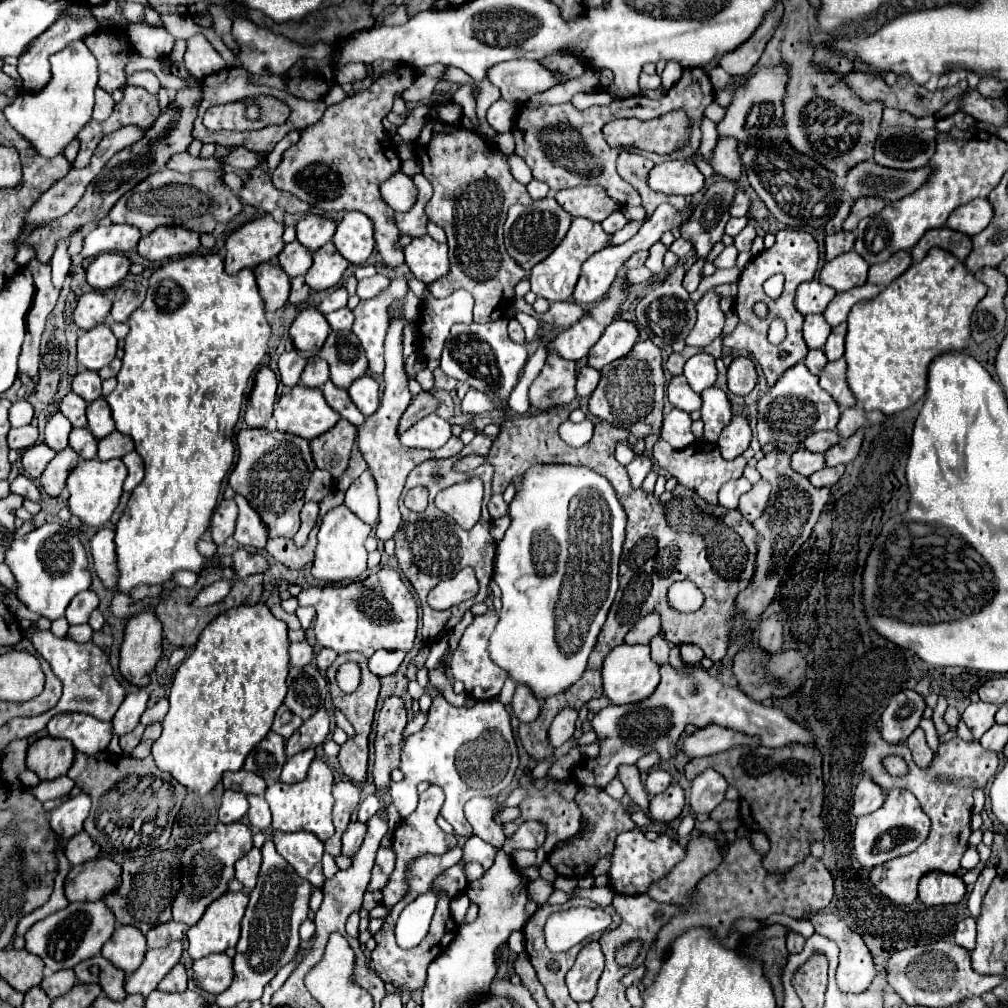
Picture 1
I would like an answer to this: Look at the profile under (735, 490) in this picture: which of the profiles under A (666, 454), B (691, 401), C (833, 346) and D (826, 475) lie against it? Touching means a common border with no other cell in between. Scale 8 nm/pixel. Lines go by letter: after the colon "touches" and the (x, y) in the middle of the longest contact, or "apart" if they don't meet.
A: touches (723, 484)
B: apart
C: apart
D: apart

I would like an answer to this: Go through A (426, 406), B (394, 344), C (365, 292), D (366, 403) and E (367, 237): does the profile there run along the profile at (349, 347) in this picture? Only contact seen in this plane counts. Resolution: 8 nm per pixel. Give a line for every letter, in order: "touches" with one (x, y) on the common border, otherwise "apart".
A: apart
B: apart
C: apart
D: touches (356, 379)
E: apart

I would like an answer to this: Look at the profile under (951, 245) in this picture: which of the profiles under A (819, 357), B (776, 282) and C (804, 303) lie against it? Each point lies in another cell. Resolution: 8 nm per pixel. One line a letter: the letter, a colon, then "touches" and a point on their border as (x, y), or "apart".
A: apart
B: apart
C: apart

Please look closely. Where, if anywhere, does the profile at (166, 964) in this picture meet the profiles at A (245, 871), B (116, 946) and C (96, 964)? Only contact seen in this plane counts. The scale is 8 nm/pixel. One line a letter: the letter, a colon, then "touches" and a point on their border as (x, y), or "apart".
A: apart
B: touches (140, 963)
C: touches (124, 987)

